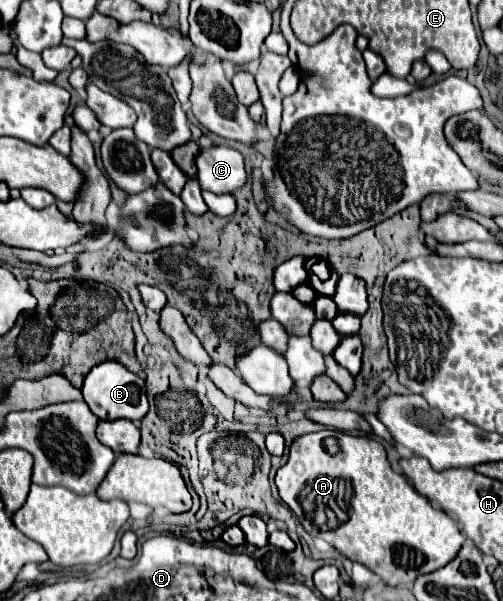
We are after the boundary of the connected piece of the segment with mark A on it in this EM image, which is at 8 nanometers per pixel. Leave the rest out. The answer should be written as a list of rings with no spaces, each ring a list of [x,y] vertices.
[[[335,429],[307,433],[293,441],[289,461],[277,471],[275,485],[279,497],[291,507],[309,535],[325,539],[347,559],[363,563],[387,585],[413,583],[417,575],[441,569],[465,543],[455,521],[421,497],[403,475],[395,473],[387,461],[383,445],[371,437],[353,437]]]

